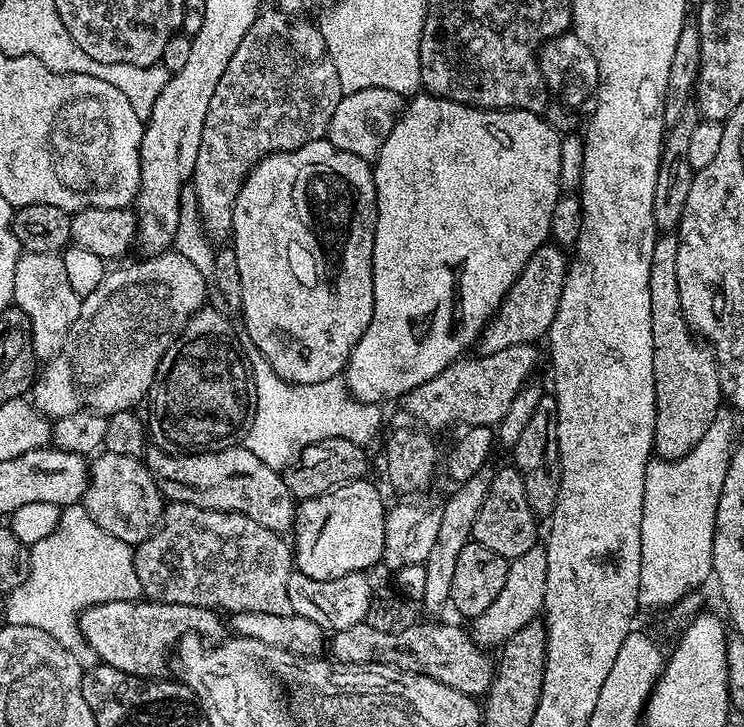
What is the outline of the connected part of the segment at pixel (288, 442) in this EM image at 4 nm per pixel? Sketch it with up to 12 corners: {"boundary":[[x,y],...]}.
{"boundary":[[248,335],[256,387],[242,441],[283,470],[326,438],[365,443],[364,416],[340,378],[286,382]]}

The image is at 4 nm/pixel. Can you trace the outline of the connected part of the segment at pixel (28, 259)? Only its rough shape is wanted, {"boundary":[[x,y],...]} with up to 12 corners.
{"boundary":[[24,252],[12,298],[35,359],[62,350],[80,317],[59,252]]}

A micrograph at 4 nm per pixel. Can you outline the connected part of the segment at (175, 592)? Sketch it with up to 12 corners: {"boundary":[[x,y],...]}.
{"boundary":[[172,502],[132,554],[159,604],[290,615],[294,552]]}

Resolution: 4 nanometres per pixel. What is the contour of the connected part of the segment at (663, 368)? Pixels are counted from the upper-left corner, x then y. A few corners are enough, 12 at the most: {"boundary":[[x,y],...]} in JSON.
{"boundary":[[678,238],[650,258],[659,459],[721,415],[716,353],[678,298]]}

